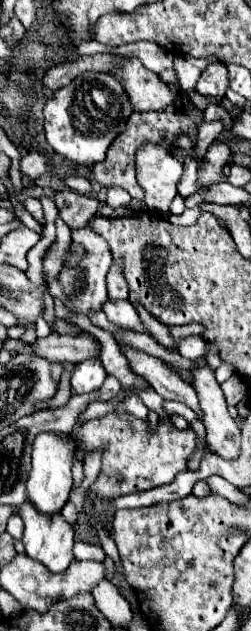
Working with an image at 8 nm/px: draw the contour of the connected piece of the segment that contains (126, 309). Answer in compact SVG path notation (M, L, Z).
M106 300L104 302L104 308L102 308L108 316L110 322L118 324L118 326L124 326L124 328L134 328L138 332L142 332L142 326L140 326L140 318L134 310L134 306L128 302L128 300Z

